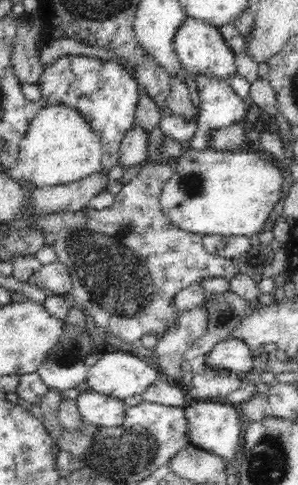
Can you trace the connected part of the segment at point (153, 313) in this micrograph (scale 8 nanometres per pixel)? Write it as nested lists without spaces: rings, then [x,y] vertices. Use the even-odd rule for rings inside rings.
[[[155,127],[149,135],[148,158],[145,160],[145,163],[143,163],[143,166],[141,166],[139,173],[137,173],[129,183],[123,184],[121,190],[114,195],[114,202],[111,207],[103,210],[88,209],[85,207],[83,210],[76,212],[60,211],[60,213],[49,216],[40,216],[30,222],[30,229],[44,232],[46,246],[52,247],[57,253],[56,261],[64,263],[68,267],[69,274],[72,276],[72,289],[68,294],[70,300],[79,306],[85,314],[89,314],[93,317],[102,340],[109,340],[114,345],[123,347],[128,347],[135,343],[140,337],[143,337],[143,334],[157,334],[157,337],[159,337],[176,320],[177,315],[179,315],[179,312],[174,310],[172,302],[172,298],[175,297],[179,291],[185,289],[185,287],[200,283],[203,279],[211,277],[228,278],[232,273],[232,263],[230,261],[226,258],[216,257],[208,253],[202,243],[202,237],[199,234],[195,235],[178,229],[169,220],[169,217],[165,215],[164,211],[161,210],[161,202],[159,202],[161,191],[163,187],[165,187],[165,183],[171,179],[176,166],[171,160],[163,159],[163,155],[161,155],[161,149],[159,149],[159,135],[161,135],[161,130]]]

